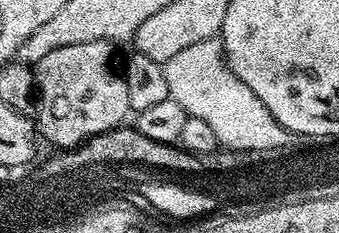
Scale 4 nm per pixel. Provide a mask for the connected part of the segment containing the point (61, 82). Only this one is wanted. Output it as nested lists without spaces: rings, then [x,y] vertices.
[[[106,40],[98,42],[82,42],[78,46],[62,46],[62,50],[50,50],[46,58],[42,58],[34,66],[36,87],[38,89],[38,132],[53,144],[56,150],[77,148],[92,136],[102,134],[111,128],[119,128],[129,119],[130,109],[126,98],[126,82],[123,75],[112,65],[113,45]]]

